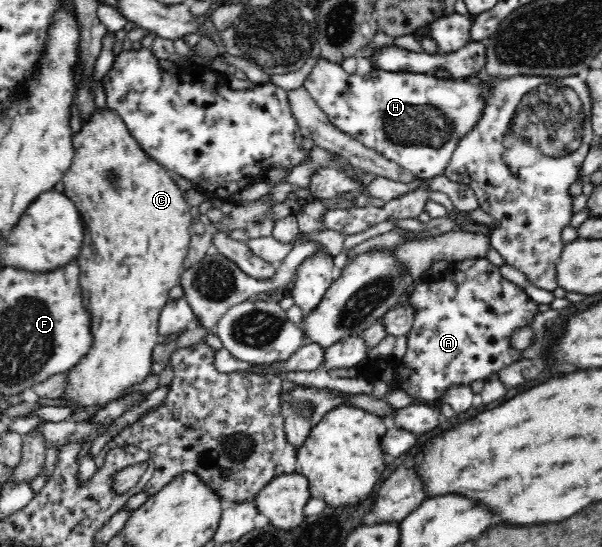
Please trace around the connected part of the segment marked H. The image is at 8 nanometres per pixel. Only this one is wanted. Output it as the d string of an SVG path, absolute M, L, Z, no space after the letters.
M317 56L311 73L303 81L303 87L335 127L365 147L382 153L420 180L429 180L443 173L459 141L467 137L481 119L490 92L490 85L476 77L447 79L433 74L391 72L377 68L365 68L349 74L340 64L320 56Z

